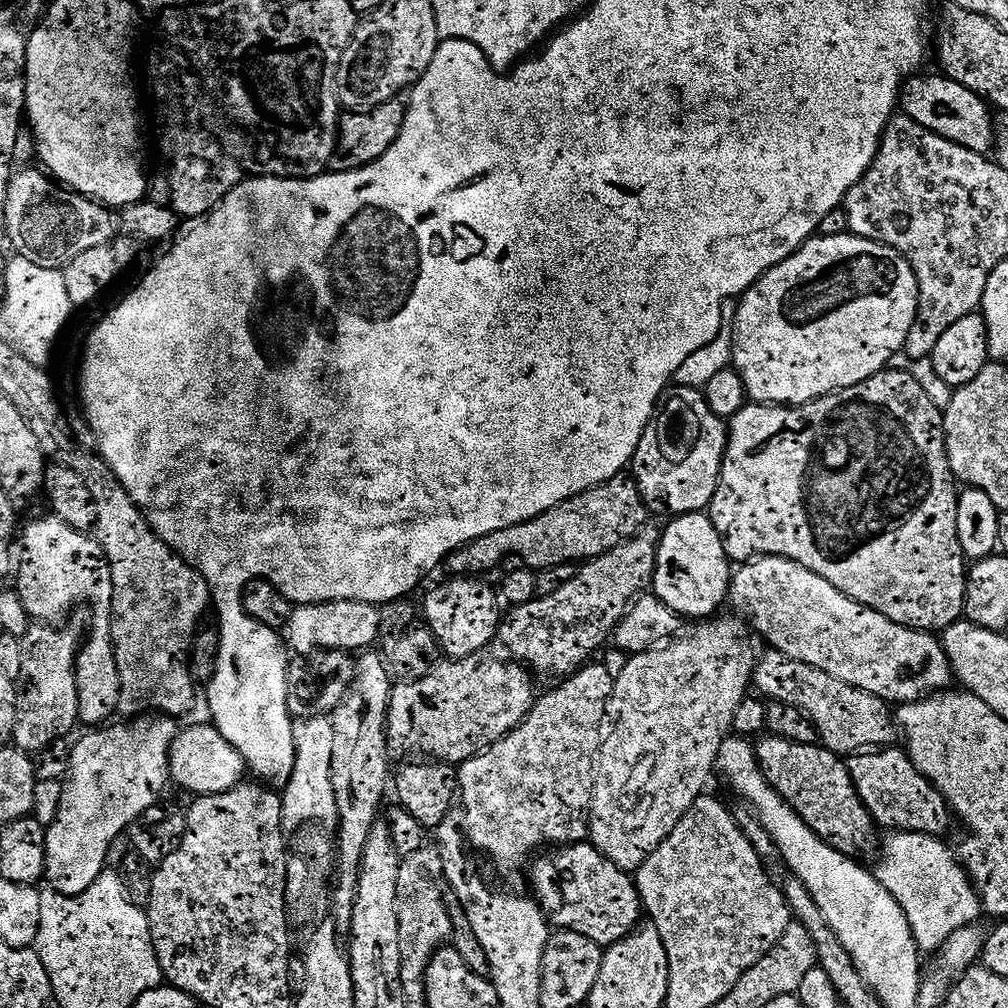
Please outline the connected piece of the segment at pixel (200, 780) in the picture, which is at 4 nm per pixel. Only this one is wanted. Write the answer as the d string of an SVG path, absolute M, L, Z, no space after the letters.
M211 723L185 727L172 744L172 767L170 776L188 792L213 796L239 788L245 779L246 761L244 755L231 744Z

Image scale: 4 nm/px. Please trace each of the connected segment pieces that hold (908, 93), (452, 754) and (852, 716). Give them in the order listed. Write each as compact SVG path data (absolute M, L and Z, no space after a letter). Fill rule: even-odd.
M916 74L909 77L901 87L900 108L912 121L918 122L924 129L936 136L974 150L980 155L989 153L994 146L996 122L992 120L992 110L987 101L981 99L976 92L954 82L942 75L924 76Z
M479 655L468 656L465 660L452 658L437 663L432 673L421 680L397 683L392 690L392 703L388 705L389 737L393 741L401 740L410 751L421 752L424 758L453 766L465 764L498 741L505 740L519 724L524 723L537 703L538 691L532 685L534 676L519 662L480 659L484 658Z
M773 648L759 657L753 672L753 685L769 701L780 701L805 712L815 724L821 745L839 756L853 756L859 750L887 747L895 741L894 733L897 735L900 730L893 713L890 714L892 708L887 701Z

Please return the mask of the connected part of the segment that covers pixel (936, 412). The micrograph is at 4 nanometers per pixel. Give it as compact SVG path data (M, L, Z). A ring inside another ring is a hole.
M880 371L860 385L850 386L830 393L819 400L796 407L765 406L748 402L732 417L728 433L728 449L724 452L722 474L718 482L718 490L710 505L712 521L718 534L724 540L724 549L729 561L751 562L762 556L781 556L787 560L794 560L802 566L806 566L806 570L826 578L826 582L830 582L838 590L842 590L842 594L854 598L854 602L862 604L862 598L858 598L854 594L860 588L858 586L860 572L862 572L862 576L866 576L864 580L870 582L868 586L876 586L872 582L878 580L874 576L878 566L874 566L874 560L870 560L868 552L876 552L876 554L882 552L882 556L884 556L886 554L884 546L890 548L892 538L898 538L898 542L904 540L904 544L914 544L912 532L920 532L920 540L924 540L924 528L932 528L932 532L936 532L936 536L940 536L940 528L944 528L944 536L952 536L952 532L948 532L948 528L952 528L952 516L948 516L948 512L958 512L958 484L953 477L952 467L948 461L948 451L944 445L943 411L934 406L934 403L927 397L926 391L919 384L915 375L911 376L908 372L890 371ZM892 516L896 516L896 524L900 524L900 528L904 528L904 532L900 532L900 528L896 528L896 524L892 524ZM910 518L916 520L916 528L908 528Z

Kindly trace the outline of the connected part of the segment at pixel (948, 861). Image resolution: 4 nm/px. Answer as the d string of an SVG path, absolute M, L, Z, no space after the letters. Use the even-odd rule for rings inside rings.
M921 832L893 833L885 846L882 858L874 868L879 882L892 894L902 906L907 920L915 934L916 943L921 951L935 953L945 944L946 938L955 930L967 927L976 917L982 914L979 893L972 884L967 872L960 864L957 855L944 844L944 840L937 836L923 835Z

